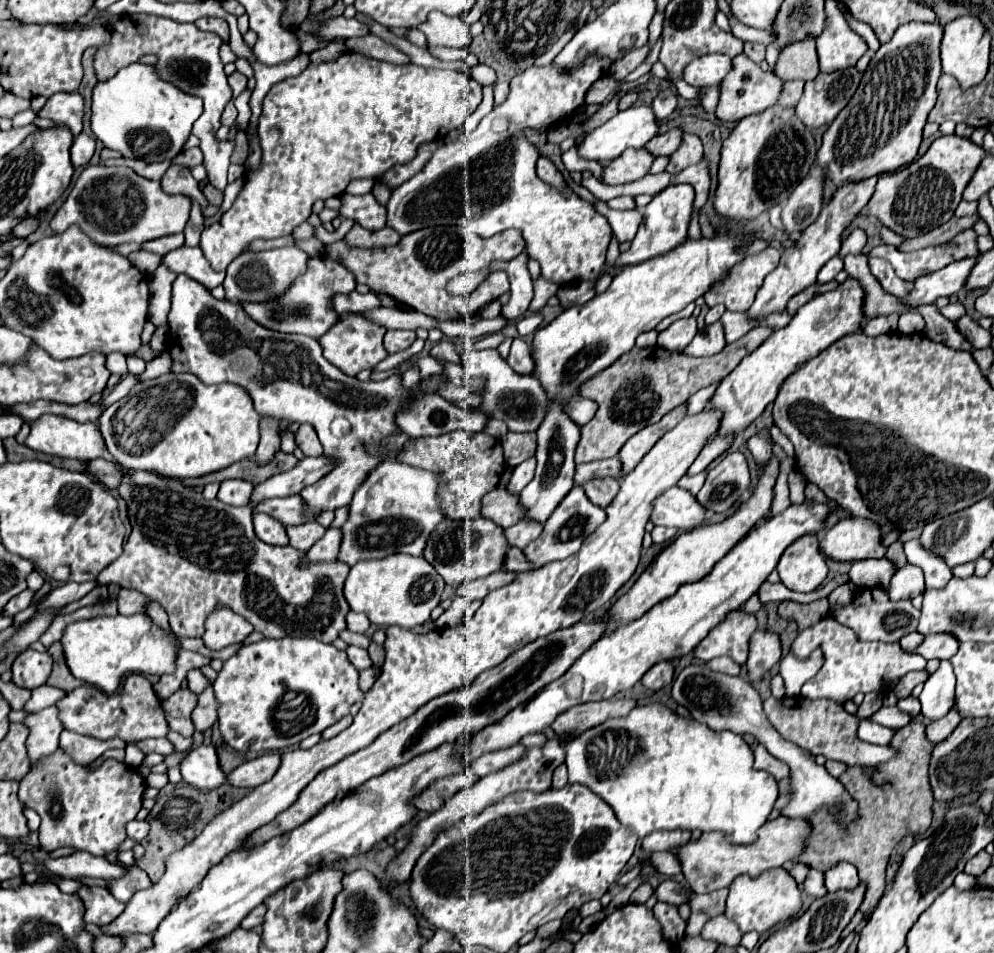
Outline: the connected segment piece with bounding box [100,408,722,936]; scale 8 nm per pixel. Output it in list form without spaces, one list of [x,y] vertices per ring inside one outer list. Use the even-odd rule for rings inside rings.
[[[704,408],[696,416],[686,416],[678,426],[664,434],[642,458],[642,462],[626,478],[620,480],[620,492],[608,504],[608,508],[604,508],[604,524],[600,524],[588,538],[584,538],[582,552],[574,554],[568,560],[552,562],[540,570],[518,574],[512,584],[490,592],[478,608],[476,616],[460,626],[444,628],[442,632],[434,630],[422,636],[398,626],[386,628],[386,662],[380,668],[380,678],[374,682],[372,690],[366,692],[362,708],[354,716],[354,722],[334,738],[320,740],[310,750],[296,748],[290,752],[282,752],[282,762],[276,774],[266,784],[250,790],[246,798],[234,802],[222,814],[212,818],[212,822],[190,844],[170,854],[166,860],[164,876],[150,888],[136,892],[126,904],[126,910],[110,924],[100,928],[102,934],[152,934],[156,926],[168,916],[168,912],[176,906],[176,902],[180,902],[180,898],[188,896],[194,888],[200,886],[214,864],[218,864],[226,854],[240,846],[240,842],[248,838],[254,830],[266,826],[280,812],[290,808],[318,772],[340,762],[344,756],[370,746],[378,738],[378,734],[392,728],[396,722],[412,716],[432,698],[458,690],[460,686],[470,686],[484,670],[498,666],[522,646],[534,642],[540,636],[570,628],[584,616],[604,606],[636,572],[644,526],[652,512],[652,500],[658,498],[664,490],[672,488],[686,474],[688,466],[692,466],[692,462],[696,460],[696,454],[700,454],[708,440],[716,438],[720,420],[720,410]],[[570,560],[578,562],[578,570],[564,586],[558,586],[558,578],[566,570]]]

